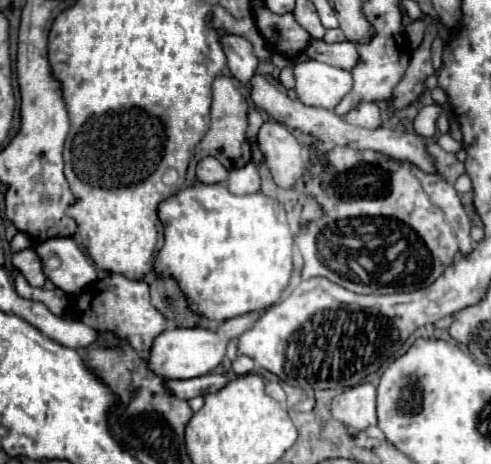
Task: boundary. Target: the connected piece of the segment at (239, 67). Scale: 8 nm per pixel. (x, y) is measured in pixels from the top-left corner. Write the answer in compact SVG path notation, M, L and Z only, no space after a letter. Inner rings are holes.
M221 33L219 43L227 57L231 75L243 83L249 83L251 77L257 73L257 65L259 65L259 59L253 55L253 45L245 37L231 33Z

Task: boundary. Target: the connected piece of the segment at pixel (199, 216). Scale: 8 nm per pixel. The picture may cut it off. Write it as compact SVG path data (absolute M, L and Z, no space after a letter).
M199 183L161 201L157 215L165 227L165 243L155 259L155 273L157 277L173 277L197 315L209 321L225 321L271 307L285 293L293 271L293 233L285 207L277 199L263 193L233 195L223 183Z

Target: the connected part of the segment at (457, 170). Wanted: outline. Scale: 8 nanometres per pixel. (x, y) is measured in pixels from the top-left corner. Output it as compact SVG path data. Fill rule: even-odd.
M431 141L431 143L427 145L427 149L429 149L429 153L437 159L437 171L439 171L439 175L441 175L445 181L449 181L451 185L457 181L459 175L465 173L465 167L463 167L463 163L457 159L455 153L443 151L435 141Z

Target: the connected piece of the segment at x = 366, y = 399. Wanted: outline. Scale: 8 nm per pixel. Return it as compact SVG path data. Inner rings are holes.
M361 383L361 385L345 389L341 395L333 399L331 415L337 421L357 431L363 431L369 425L375 425L377 423L375 387L371 383Z

